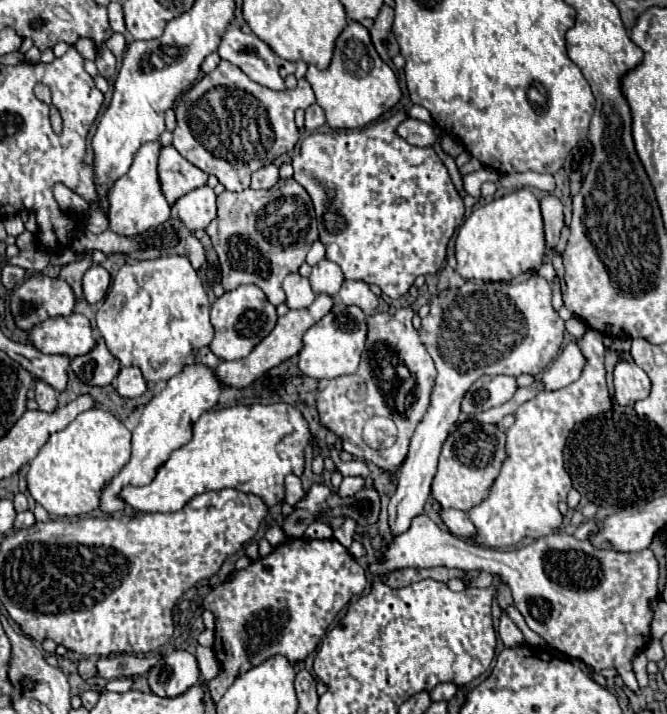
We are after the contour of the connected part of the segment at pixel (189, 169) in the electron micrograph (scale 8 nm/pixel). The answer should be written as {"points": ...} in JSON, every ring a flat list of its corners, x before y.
{"points":[[161,147,159,179,169,205,173,205,189,191,203,187,207,183,207,177,209,175,205,171,197,169,185,157,181,157,175,147]]}

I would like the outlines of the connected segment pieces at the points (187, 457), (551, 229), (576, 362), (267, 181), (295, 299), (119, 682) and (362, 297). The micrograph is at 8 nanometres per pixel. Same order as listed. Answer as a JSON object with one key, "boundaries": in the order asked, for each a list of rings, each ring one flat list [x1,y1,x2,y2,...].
{"boundaries":[[[287,403,211,409,193,425,193,439,169,457,149,485,125,487,121,497,143,513,173,513,183,509,195,495,231,487,255,493,273,507,285,499,285,475,301,475,303,451,309,441,309,423,299,409]],[[547,195,541,199,541,213,545,221,545,241,549,249,555,249,559,243,559,235,563,229,563,205,555,195]],[[571,341,569,345,565,345,565,349,553,361,553,365,543,373,541,381,543,381,545,389,555,391,555,389,561,389,561,387,577,381,585,369,585,363,587,363,587,359,585,359,579,343]],[[265,165,251,177,251,189,271,189,279,181,277,165]],[[291,273,283,281,283,291,287,295,289,309,305,309,315,301,315,293,309,287,309,279,301,277,299,273]],[[123,677,123,679,113,679,113,681,109,681,104,689,107,691,115,691,115,693,127,693,131,687,133,687,133,679]],[[343,281,343,287,339,291,339,299,341,299,341,303,357,305,367,313,373,313,379,303,377,297,373,295,373,291,369,289,369,285,363,281]]]}

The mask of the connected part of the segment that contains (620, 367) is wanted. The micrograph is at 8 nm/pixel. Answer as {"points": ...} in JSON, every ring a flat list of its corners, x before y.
{"points":[[619,361,615,365,615,401,619,405,633,405,649,397,649,391,651,381,643,369,631,361]]}

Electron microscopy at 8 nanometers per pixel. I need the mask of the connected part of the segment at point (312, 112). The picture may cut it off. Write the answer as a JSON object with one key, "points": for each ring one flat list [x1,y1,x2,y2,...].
{"points":[[313,103,311,107,305,109,305,127,309,131,319,129,323,123,325,123,325,113,323,113,323,109,317,103]]}

